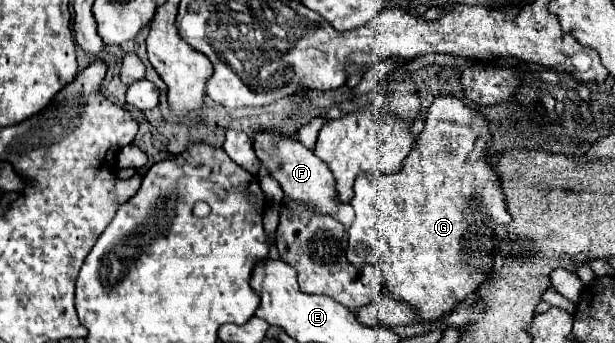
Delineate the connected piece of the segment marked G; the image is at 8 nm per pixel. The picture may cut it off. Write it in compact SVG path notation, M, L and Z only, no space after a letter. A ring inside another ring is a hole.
M436 97L434 103L428 109L428 117L426 117L426 125L422 129L422 133L416 139L416 147L410 151L410 155L404 159L402 169L394 175L358 175L356 183L354 183L354 199L352 199L352 207L356 211L354 223L348 229L348 259L350 263L360 269L362 265L376 265L384 277L384 285L390 291L392 299L402 301L406 305L410 305L416 315L418 315L418 323L434 323L438 321L442 315L450 313L458 303L462 303L470 293L474 293L492 273L492 237L494 237L494 229L498 225L506 225L510 223L510 215L506 215L506 203L502 199L502 191L498 191L498 179L494 179L494 171L490 171L490 167L486 167L486 159L482 159L482 155L486 155L488 151L488 143L490 143L490 131L488 131L488 123L484 119L482 113L472 111L470 107L464 105L462 99L456 97Z

